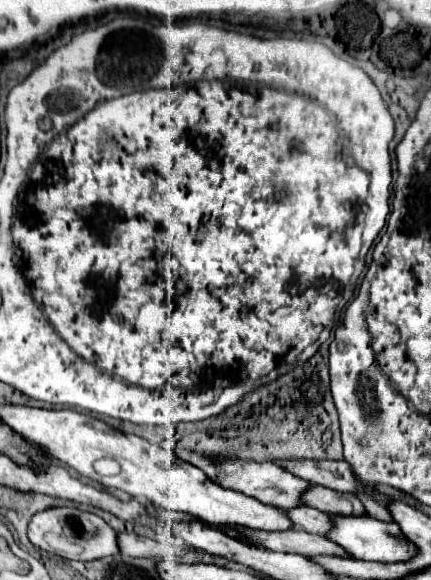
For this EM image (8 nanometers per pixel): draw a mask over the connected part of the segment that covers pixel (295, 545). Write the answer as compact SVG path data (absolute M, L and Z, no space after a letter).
M228 525L236 529L246 541L250 541L256 547L268 549L268 551L284 551L284 553L298 553L304 557L322 555L322 553L336 553L346 557L344 549L340 545L334 545L326 537L306 533L302 529L286 529L286 531L262 531L262 529L248 529L242 525Z

